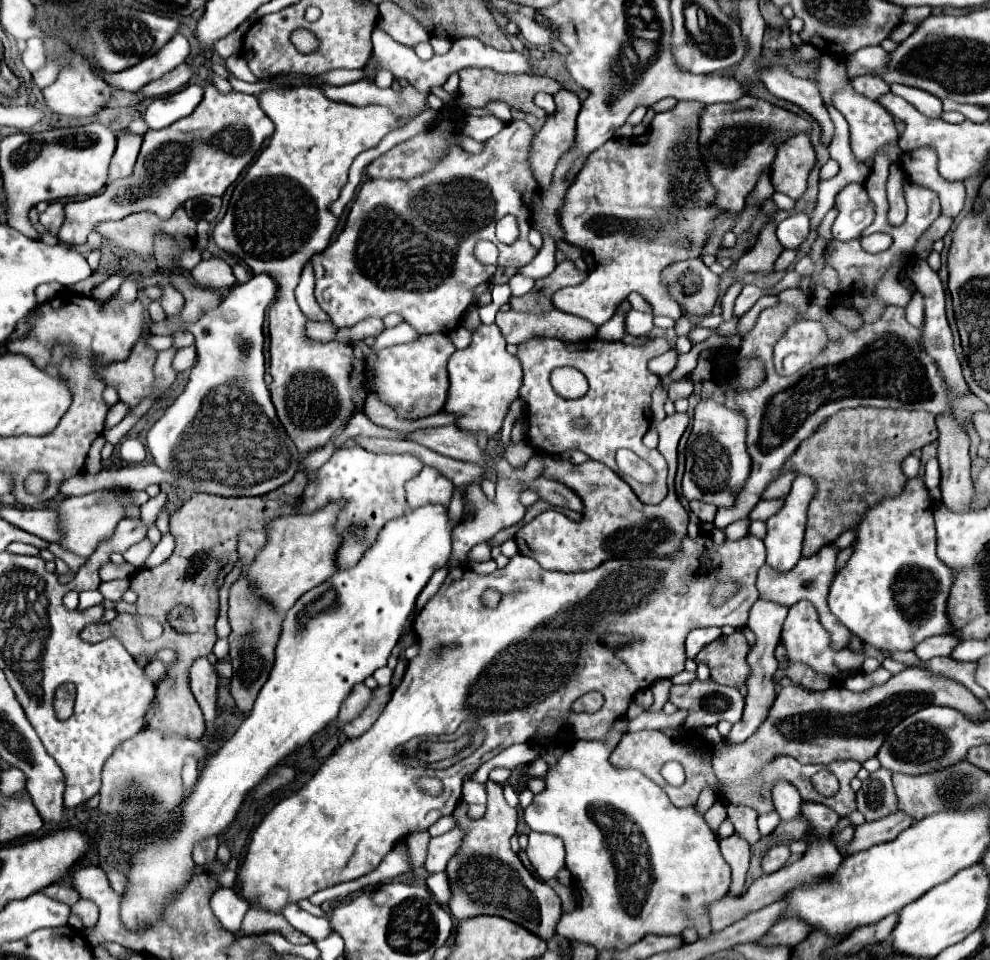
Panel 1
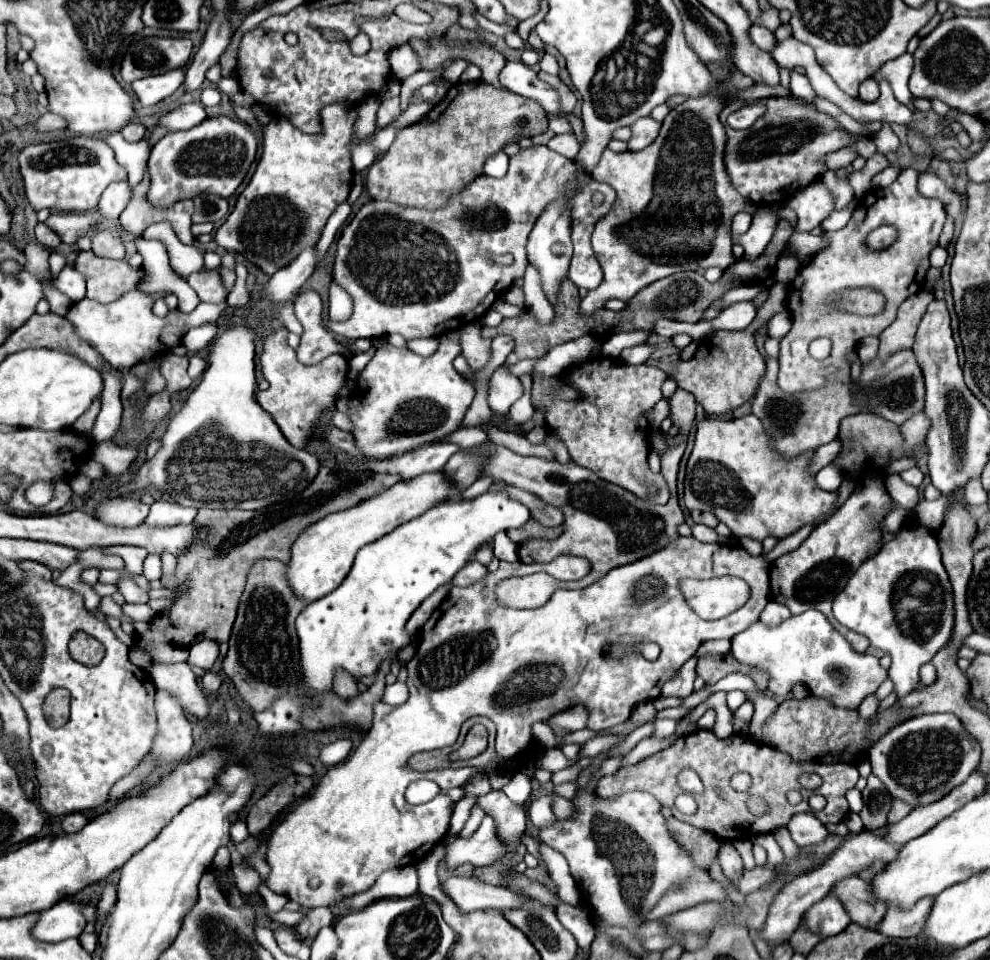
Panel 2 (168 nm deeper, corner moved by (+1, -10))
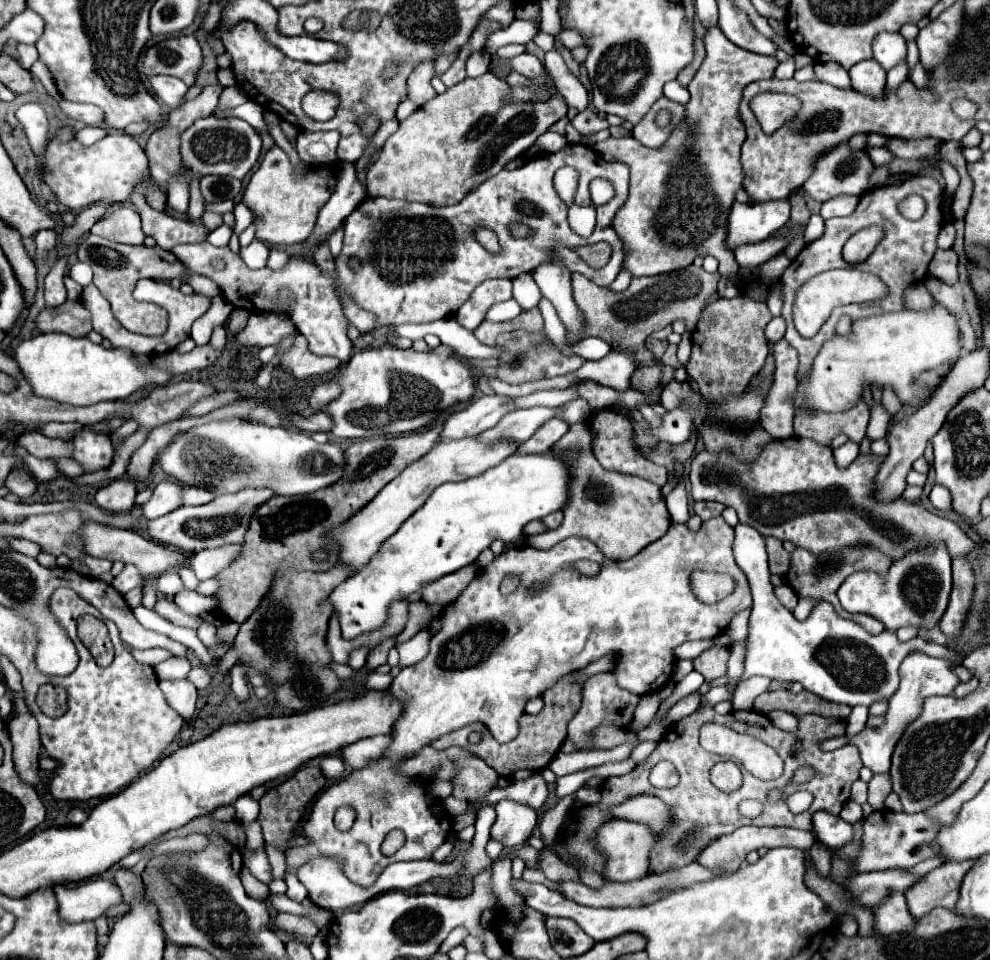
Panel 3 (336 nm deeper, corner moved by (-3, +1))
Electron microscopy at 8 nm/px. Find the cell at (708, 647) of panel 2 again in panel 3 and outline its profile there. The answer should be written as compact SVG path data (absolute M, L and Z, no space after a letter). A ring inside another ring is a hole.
M687 641L675 649L675 655L679 659L695 659L695 657L699 657L699 653L709 649L711 645L713 645L713 641Z

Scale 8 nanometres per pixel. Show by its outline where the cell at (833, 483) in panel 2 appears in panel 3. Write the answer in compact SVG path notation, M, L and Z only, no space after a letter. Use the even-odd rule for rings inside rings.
M849 441L849 443L833 449L833 455L835 455L837 465L849 465L849 463L859 455L859 443Z

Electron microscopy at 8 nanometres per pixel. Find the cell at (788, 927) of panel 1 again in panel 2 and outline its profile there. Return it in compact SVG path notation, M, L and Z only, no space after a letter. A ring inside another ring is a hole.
M833 896L819 900L817 904L813 904L813 908L809 908L803 914L803 926L809 932L819 934L821 938L831 938L831 936L843 932L843 928L849 922L851 922L849 914L843 910L841 902Z

